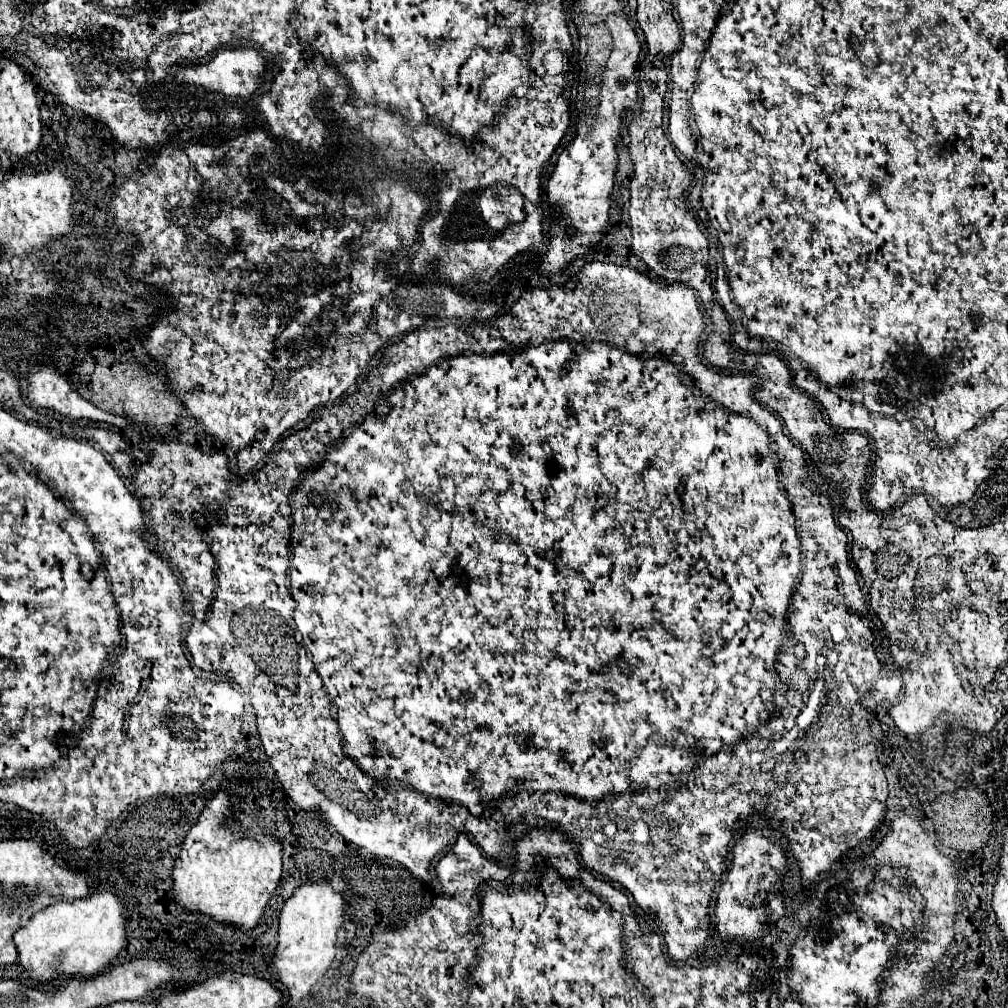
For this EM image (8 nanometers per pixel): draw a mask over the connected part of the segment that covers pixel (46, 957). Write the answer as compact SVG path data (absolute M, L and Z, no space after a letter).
M93 893L75 901L59 899L31 915L29 923L15 933L13 941L19 949L19 965L41 983L55 979L59 973L97 975L127 943L125 901L117 893Z

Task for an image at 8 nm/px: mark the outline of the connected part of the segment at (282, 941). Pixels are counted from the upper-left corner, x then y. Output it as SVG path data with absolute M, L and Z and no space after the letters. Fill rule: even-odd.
M319 881L319 883L305 883L295 889L295 893L285 901L283 911L279 915L279 945L275 949L275 967L279 973L281 983L289 991L289 1005L297 1005L317 983L321 975L327 973L331 961L335 959L335 939L337 931L343 923L343 895L331 887L329 881Z

